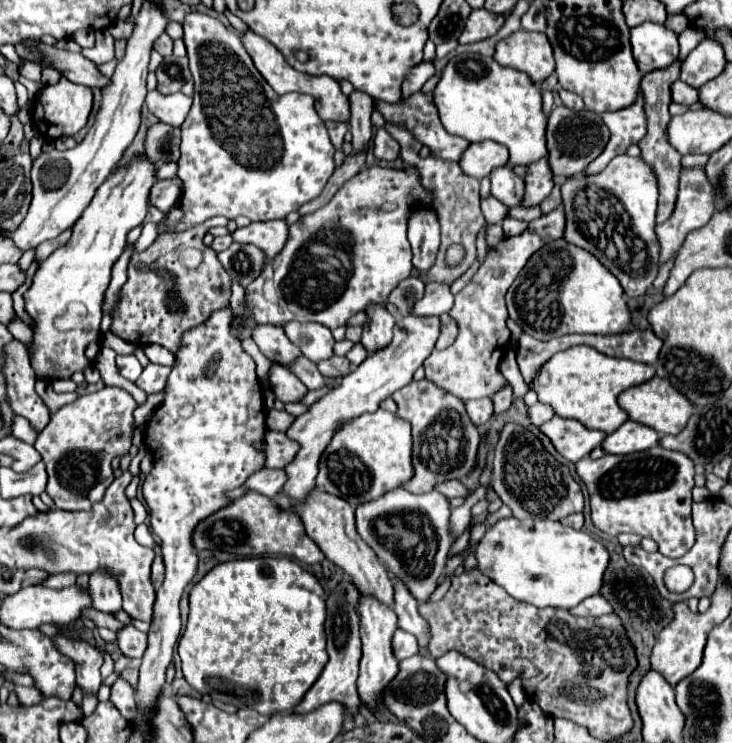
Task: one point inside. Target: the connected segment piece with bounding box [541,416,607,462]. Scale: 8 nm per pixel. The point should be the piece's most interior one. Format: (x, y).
(572, 440)

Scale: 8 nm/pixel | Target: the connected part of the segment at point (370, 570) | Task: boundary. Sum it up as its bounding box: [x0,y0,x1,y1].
[297,490,393,606]

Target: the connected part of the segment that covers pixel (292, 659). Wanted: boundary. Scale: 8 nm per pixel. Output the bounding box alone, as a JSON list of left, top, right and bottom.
[179,556,327,716]

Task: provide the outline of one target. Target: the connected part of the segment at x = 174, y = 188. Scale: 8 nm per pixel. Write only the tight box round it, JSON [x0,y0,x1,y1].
[149,178,181,214]

